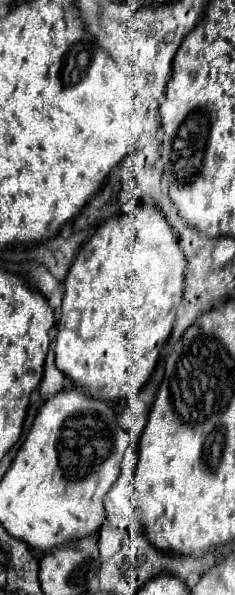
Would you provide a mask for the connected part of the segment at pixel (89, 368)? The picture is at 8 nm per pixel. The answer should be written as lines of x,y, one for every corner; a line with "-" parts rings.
142,202
134,212
106,220
78,252
64,282
62,316
56,324
58,336
54,342
58,370
92,398
136,398
152,376
160,352
170,338
176,310
182,302
184,270
186,258
178,240
164,214
152,202

